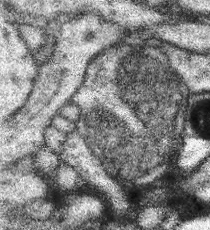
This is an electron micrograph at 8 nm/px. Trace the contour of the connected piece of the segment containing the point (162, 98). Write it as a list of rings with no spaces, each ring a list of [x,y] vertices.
[[[120,43],[105,49],[92,60],[83,84],[72,97],[71,103],[76,104],[81,111],[76,121],[79,132],[89,138],[91,148],[100,156],[107,172],[112,173],[125,190],[133,194],[160,185],[160,177],[170,171],[170,167],[166,167],[172,161],[170,155],[174,155],[176,149],[183,146],[188,95],[191,93],[184,87],[181,76],[170,65],[169,55],[162,48],[145,45],[135,47]]]

